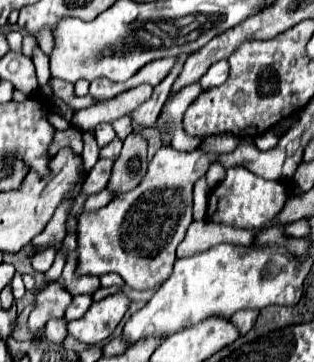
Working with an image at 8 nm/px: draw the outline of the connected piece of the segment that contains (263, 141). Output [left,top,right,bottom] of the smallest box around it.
[254,132,278,150]

